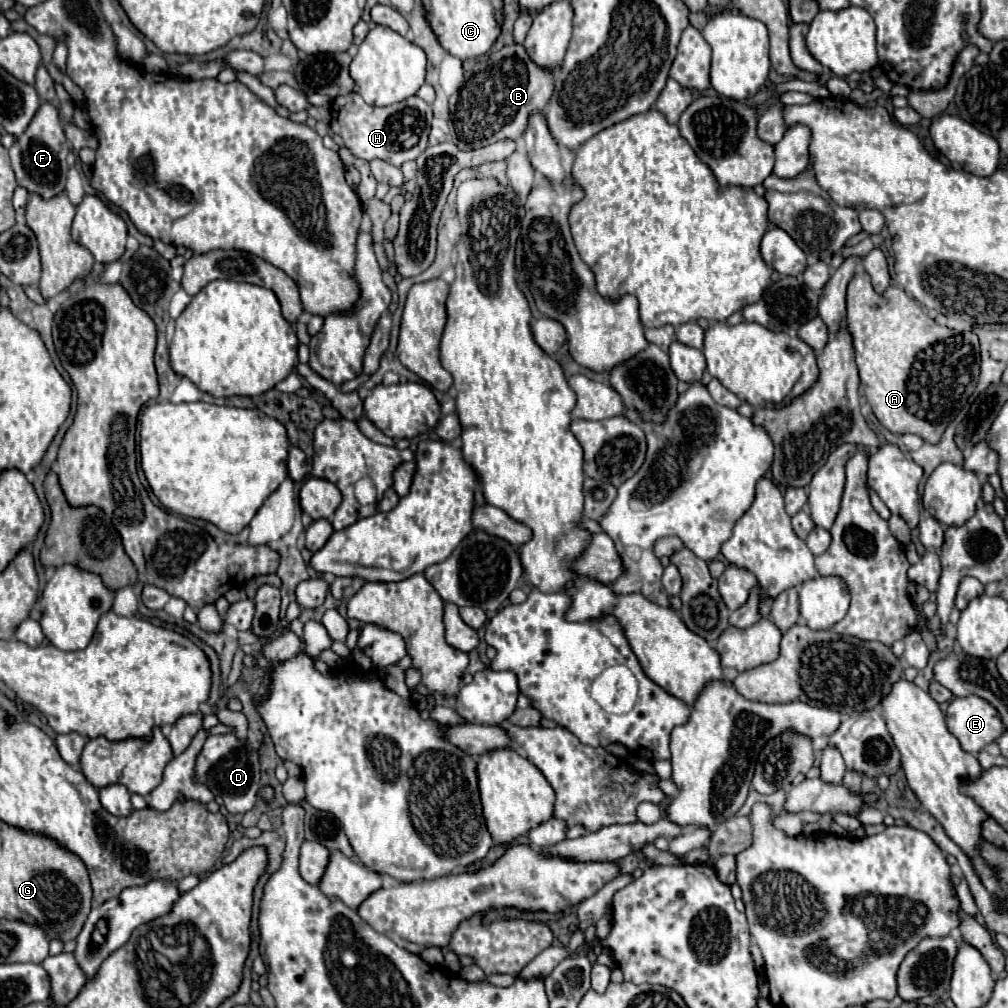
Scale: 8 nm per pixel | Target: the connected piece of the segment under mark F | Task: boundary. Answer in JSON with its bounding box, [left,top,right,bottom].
[10,103,68,199]

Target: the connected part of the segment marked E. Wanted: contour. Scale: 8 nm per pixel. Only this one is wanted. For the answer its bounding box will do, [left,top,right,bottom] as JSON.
[946,695,1004,753]

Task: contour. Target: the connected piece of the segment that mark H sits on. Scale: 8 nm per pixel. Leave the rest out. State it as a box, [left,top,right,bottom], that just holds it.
[330,93,432,167]

